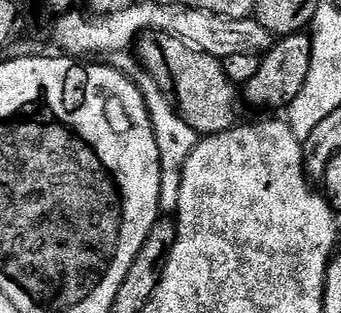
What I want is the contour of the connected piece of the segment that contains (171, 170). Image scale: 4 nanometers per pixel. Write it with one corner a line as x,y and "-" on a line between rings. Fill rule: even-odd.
113,52
110,56
110,63
123,76
130,77
134,82
134,86
138,86
138,90
144,95
146,110
150,114
150,122
154,130
154,138
158,142
158,154
162,158
162,179
159,182
159,208
163,215
173,215
175,213
175,205
170,199
168,184
172,188
180,187
182,184
180,171
186,166
186,158
190,158
190,154
200,143
202,137
200,133
194,131
190,126
186,126
186,122
182,122
182,118
174,110
172,103
166,98
166,94
162,94
162,90
158,90
158,82
154,82
154,78
150,78
150,74
141,66
135,55
128,52

